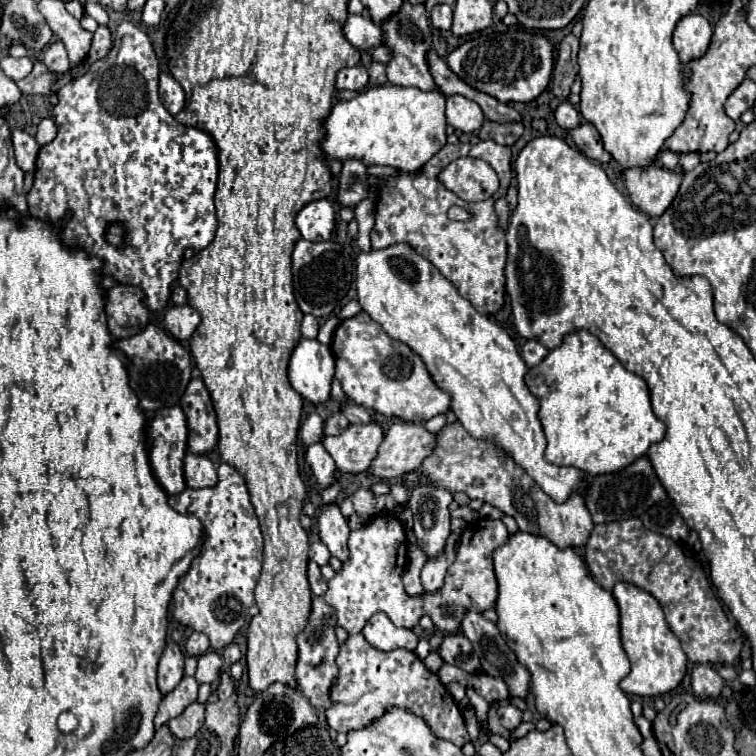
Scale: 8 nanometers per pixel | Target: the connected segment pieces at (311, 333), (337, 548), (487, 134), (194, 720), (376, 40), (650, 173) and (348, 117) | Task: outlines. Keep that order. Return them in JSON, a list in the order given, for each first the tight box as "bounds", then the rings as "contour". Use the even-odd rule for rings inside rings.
[{"bounds":[301,315,319,339],"contour":[[[305,315],[303,325],[301,325],[301,335],[307,337],[307,339],[315,339],[317,337],[317,331],[319,331],[317,319],[313,315]]]},{"bounds":[317,503,349,561],"contour":[[[323,503],[317,513],[317,529],[321,541],[327,545],[331,555],[345,561],[347,559],[347,537],[349,525],[347,519],[341,515],[339,503]]]},{"bounds":[479,119,523,147],"contour":[[[489,119],[483,123],[479,137],[481,139],[493,139],[499,145],[507,145],[511,147],[519,137],[523,135],[523,123],[515,121],[515,123],[491,123]]]},{"bounds":[167,703,205,739],"contour":[[[191,703],[183,715],[171,719],[167,725],[177,739],[191,739],[203,725],[203,719],[205,719],[205,707],[199,703]]]},{"bounds":[343,15,381,49],"contour":[[[347,15],[343,35],[357,49],[373,49],[381,45],[381,27],[361,15]]]},{"bounds":[625,165,681,219],"contour":[[[651,165],[647,171],[625,171],[625,185],[633,205],[657,219],[675,199],[681,185],[681,175],[669,173],[669,169],[659,165]]]},{"bounds":[321,83,447,171],"contour":[[[385,83],[361,91],[351,101],[333,105],[325,119],[327,133],[321,141],[321,149],[327,159],[345,161],[347,157],[353,157],[365,165],[389,165],[401,171],[419,171],[447,143],[445,129],[445,95],[439,89],[425,93],[415,87]]]}]

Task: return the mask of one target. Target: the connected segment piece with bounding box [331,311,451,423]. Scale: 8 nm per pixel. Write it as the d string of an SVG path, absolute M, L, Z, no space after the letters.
M365 311L357 313L351 319L341 321L341 325L337 327L337 331L333 335L331 349L333 349L333 355L335 355L335 377L341 381L347 399L351 399L353 403L357 403L365 409L373 409L373 411L377 411L385 417L399 417L403 421L425 423L439 413L447 413L447 409L451 407L451 395L447 391L443 391L431 379L431 373L427 371L423 359L411 347L407 347L405 343L391 339L379 327L379 323L375 323Z

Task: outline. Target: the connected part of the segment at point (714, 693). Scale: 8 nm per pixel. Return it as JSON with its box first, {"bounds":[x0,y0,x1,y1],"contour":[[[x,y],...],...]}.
{"bounds":[691,665,723,699],"contour":[[[695,665],[691,671],[691,687],[699,699],[715,699],[721,693],[723,679],[709,665]]]}

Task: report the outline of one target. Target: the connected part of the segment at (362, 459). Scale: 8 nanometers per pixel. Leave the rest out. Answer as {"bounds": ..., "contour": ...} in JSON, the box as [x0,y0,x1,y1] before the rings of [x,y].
{"bounds":[323,421,383,473],"contour":[[[377,421],[371,423],[363,423],[363,425],[349,425],[343,433],[335,435],[335,437],[325,437],[323,439],[323,447],[329,451],[329,455],[333,457],[337,469],[341,473],[363,473],[371,461],[377,455],[377,447],[383,441],[383,427]]]}

